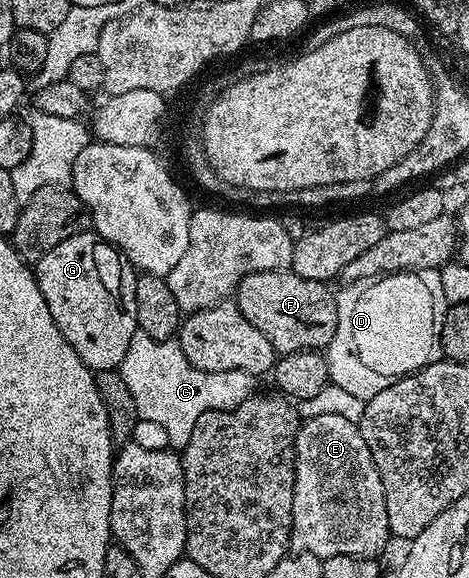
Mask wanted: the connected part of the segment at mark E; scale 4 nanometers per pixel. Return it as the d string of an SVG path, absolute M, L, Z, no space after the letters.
M316 413L313 417L305 416L300 423L300 430L294 443L294 511L292 512L292 540L291 548L297 553L309 553L321 559L334 555L350 555L351 557L379 558L379 553L390 542L388 520L386 519L386 499L382 479L378 475L378 467L370 455L370 447L366 447L366 439L362 439L360 426L355 420L343 417L340 413Z

